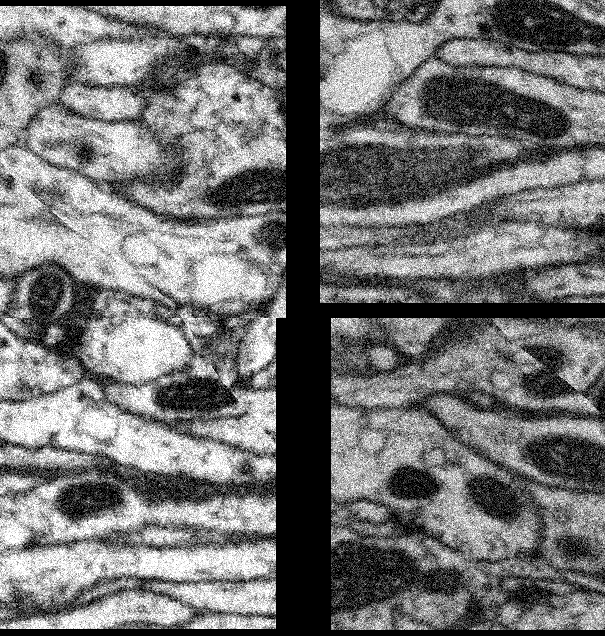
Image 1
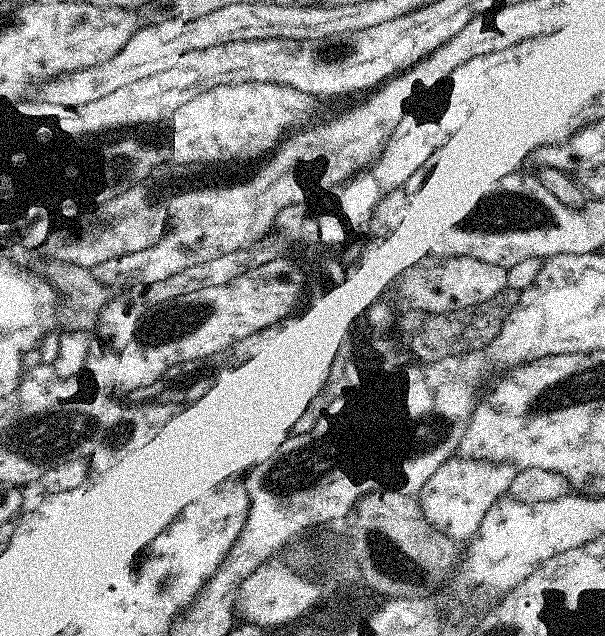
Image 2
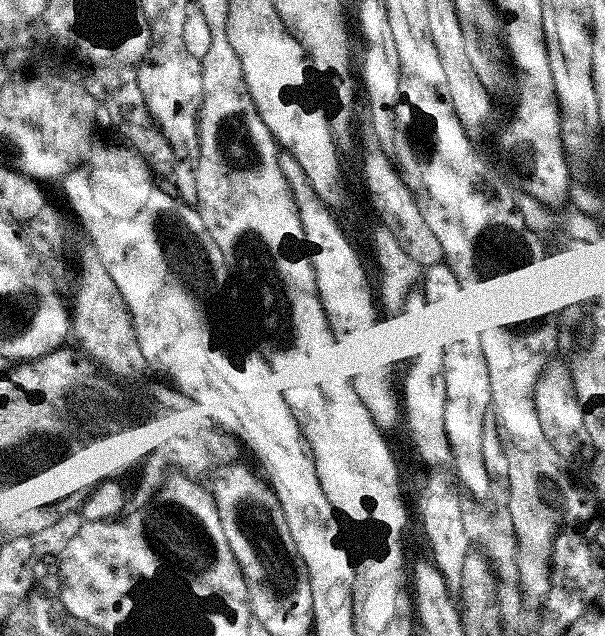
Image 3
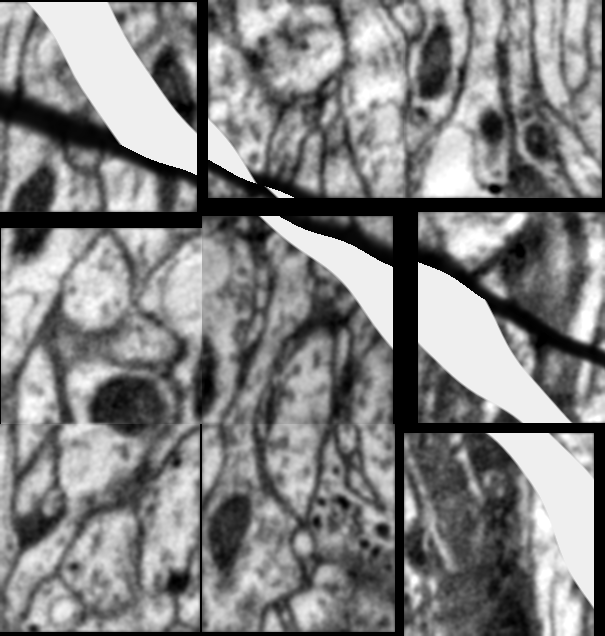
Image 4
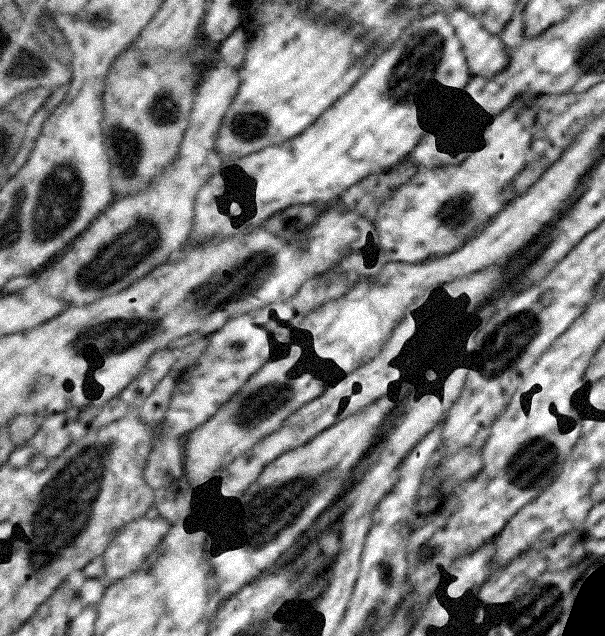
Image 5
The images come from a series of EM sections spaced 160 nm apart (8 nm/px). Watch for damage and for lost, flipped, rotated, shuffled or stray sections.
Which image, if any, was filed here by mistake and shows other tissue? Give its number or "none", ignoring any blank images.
none

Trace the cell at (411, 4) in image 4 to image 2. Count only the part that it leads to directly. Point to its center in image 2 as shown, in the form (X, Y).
(561, 186)

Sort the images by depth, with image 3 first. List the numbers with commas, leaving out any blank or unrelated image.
3, 5, 1, 2, 4

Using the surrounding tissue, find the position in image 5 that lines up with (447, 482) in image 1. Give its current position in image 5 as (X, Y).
(55, 367)

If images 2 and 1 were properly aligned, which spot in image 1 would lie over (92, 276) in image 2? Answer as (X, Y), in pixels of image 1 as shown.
(455, 60)

